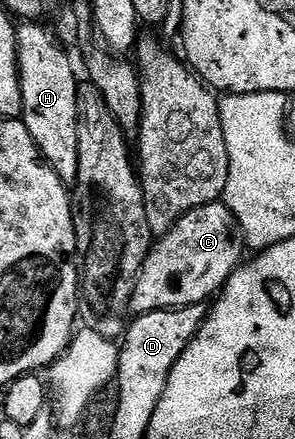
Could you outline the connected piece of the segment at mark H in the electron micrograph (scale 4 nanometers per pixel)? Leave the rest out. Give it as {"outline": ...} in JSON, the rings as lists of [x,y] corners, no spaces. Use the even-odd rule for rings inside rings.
{"outline":[[[22,23],[18,25],[18,34],[16,35],[16,47],[18,48],[18,74],[20,75],[20,93],[22,95],[22,116],[21,121],[28,127],[28,135],[32,135],[32,139],[36,143],[36,147],[45,157],[46,162],[52,167],[52,171],[56,171],[56,175],[60,175],[60,179],[67,187],[73,186],[78,180],[78,164],[80,163],[80,147],[78,146],[78,90],[80,88],[80,78],[74,74],[74,65],[70,62],[70,57],[66,54],[64,46],[58,42],[58,37],[50,29],[45,29],[42,23]]]}

